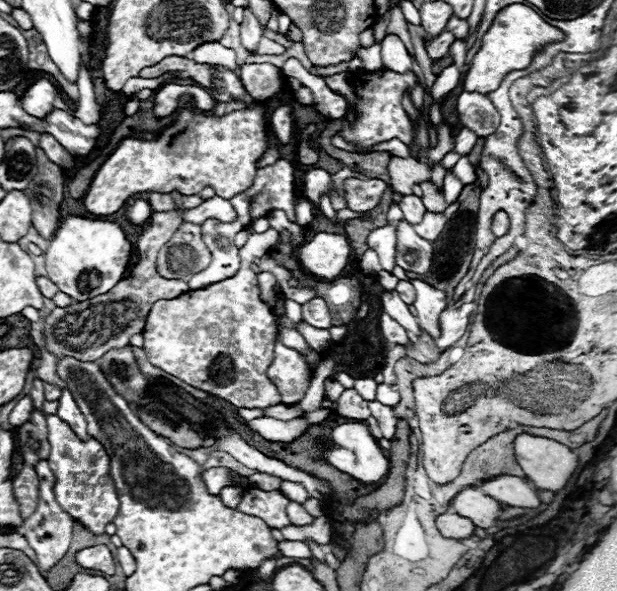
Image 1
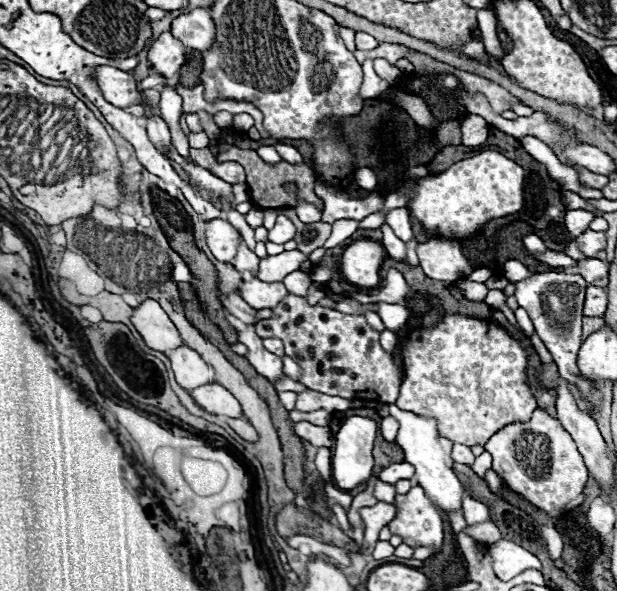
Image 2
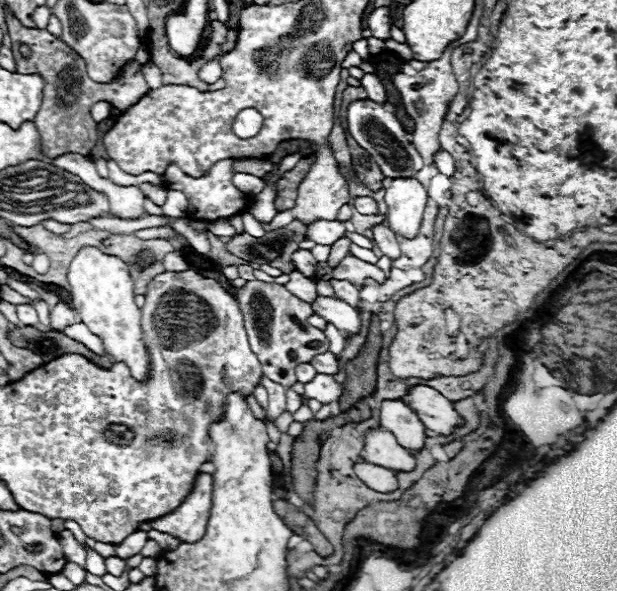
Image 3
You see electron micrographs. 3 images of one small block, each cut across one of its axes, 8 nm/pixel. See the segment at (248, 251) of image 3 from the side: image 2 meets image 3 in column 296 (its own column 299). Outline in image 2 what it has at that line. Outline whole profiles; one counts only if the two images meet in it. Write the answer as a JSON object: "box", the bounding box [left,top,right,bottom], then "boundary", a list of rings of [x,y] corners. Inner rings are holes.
{"box":[278,208,332,254],"boundary":[[[280,208],[278,212],[284,212],[296,224],[296,230],[298,232],[296,232],[296,238],[294,240],[298,242],[298,250],[304,252],[304,254],[310,254],[312,250],[320,248],[328,240],[330,232],[332,232],[332,224],[328,224],[328,222],[314,222],[314,224],[300,222],[294,216],[294,210],[292,208]]]}

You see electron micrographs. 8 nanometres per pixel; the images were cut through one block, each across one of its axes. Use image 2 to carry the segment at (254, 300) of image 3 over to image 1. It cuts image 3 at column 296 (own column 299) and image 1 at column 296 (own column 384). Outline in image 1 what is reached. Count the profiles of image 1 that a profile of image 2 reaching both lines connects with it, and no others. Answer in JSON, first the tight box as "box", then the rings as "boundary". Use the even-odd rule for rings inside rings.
{"box":[268,336,312,404],"boundary":[[[276,336],[276,338],[278,338],[276,352],[274,352],[274,360],[268,368],[268,378],[280,388],[284,404],[296,404],[302,400],[302,396],[310,384],[312,370],[296,350],[286,348],[280,342],[280,336]]]}

